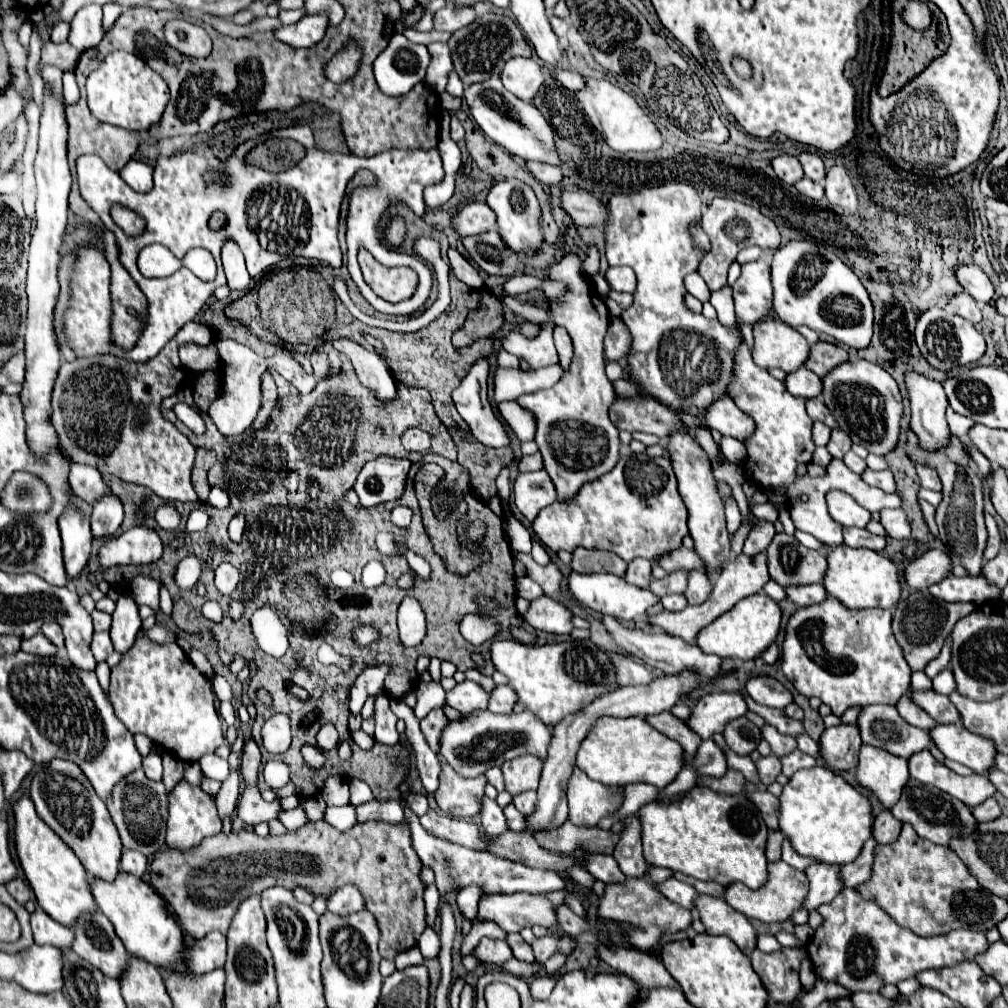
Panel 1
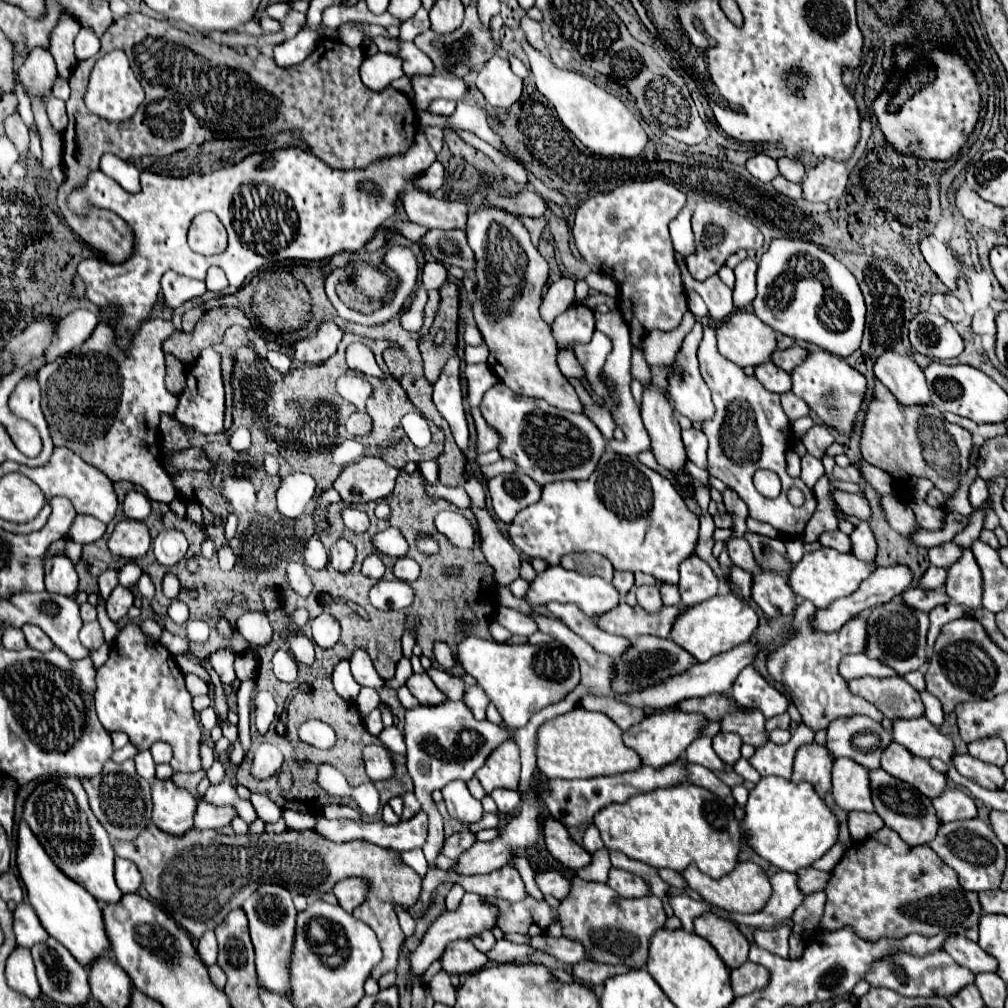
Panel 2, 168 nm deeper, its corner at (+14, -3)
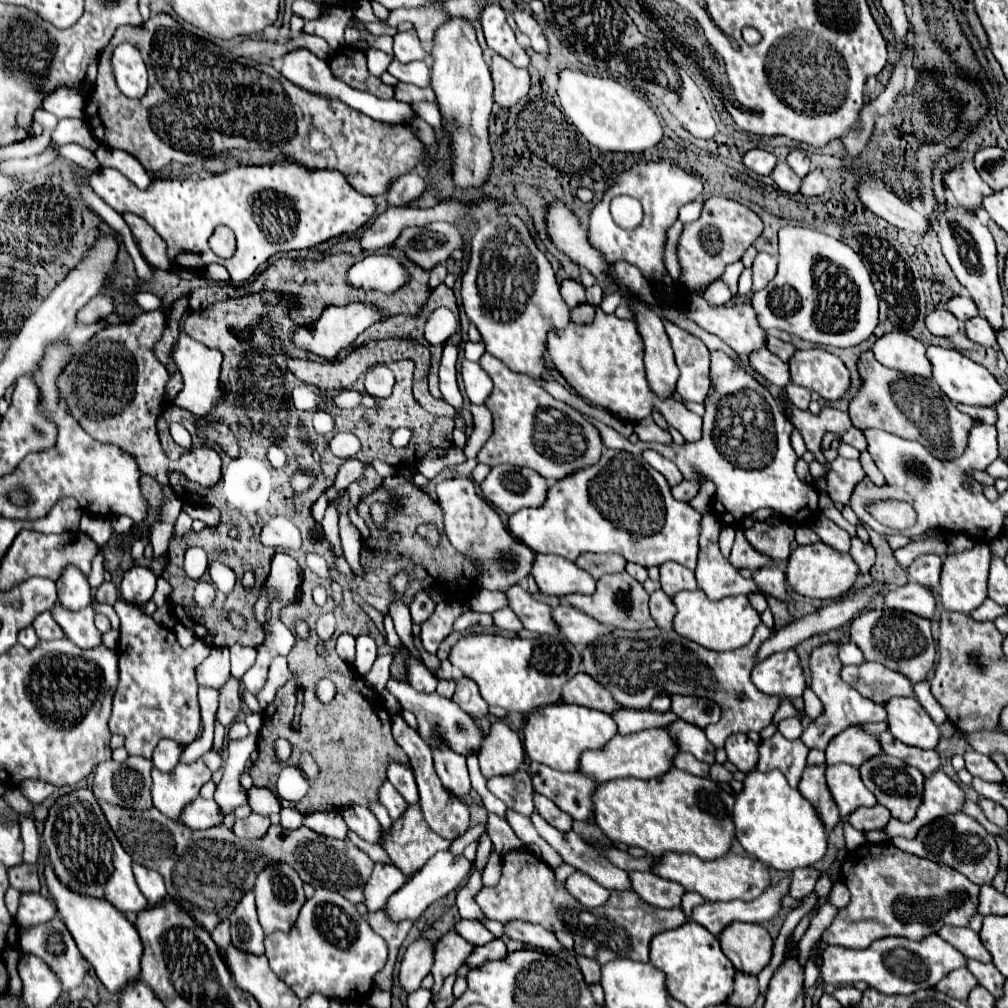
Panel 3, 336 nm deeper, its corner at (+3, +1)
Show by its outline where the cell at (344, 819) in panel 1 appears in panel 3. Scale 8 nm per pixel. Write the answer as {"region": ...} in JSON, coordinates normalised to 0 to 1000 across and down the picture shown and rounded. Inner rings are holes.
{"region":[[[293,801],[279,803],[279,818],[283,822],[297,822],[297,820],[301,820],[301,813],[303,813],[303,809],[299,805],[295,805]]]}

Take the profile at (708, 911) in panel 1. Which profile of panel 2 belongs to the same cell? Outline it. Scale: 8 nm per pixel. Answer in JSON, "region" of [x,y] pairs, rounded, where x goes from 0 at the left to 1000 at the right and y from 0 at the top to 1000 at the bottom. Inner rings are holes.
{"region":[[[700,906],[688,914],[688,922],[710,941],[722,961],[730,961],[742,953],[744,936],[722,912],[716,912],[708,906]]]}

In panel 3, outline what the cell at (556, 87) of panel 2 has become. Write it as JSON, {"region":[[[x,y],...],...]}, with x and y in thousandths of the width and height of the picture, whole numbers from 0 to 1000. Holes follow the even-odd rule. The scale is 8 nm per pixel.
{"region":[[[559,68],[555,76],[559,78],[553,82],[553,94],[559,110],[586,144],[596,150],[638,152],[656,140],[658,128],[648,108],[616,82],[578,72],[574,68]]]}

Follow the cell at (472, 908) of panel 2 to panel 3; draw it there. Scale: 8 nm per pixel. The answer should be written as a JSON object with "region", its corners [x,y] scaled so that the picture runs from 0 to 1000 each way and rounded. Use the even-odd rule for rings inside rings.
{"region":[[[414,932],[404,939],[396,965],[398,979],[404,985],[416,981],[420,969],[428,965],[430,949],[432,949],[432,934],[428,932]]]}

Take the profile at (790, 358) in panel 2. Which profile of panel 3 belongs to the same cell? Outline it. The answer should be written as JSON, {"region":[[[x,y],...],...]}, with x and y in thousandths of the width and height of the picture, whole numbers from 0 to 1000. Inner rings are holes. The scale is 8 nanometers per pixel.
{"region":[[[761,334],[761,344],[763,344],[775,358],[779,358],[779,360],[781,360],[781,356],[785,356],[785,354],[789,352],[789,348],[791,348],[789,342],[777,340],[777,338],[771,336],[771,334]]]}

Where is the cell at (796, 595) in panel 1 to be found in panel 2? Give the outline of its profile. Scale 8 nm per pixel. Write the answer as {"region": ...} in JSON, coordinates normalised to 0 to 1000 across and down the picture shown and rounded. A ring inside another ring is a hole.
{"region":[[[762,566],[746,570],[746,594],[762,612],[784,610],[788,604],[788,588],[780,574]]]}

